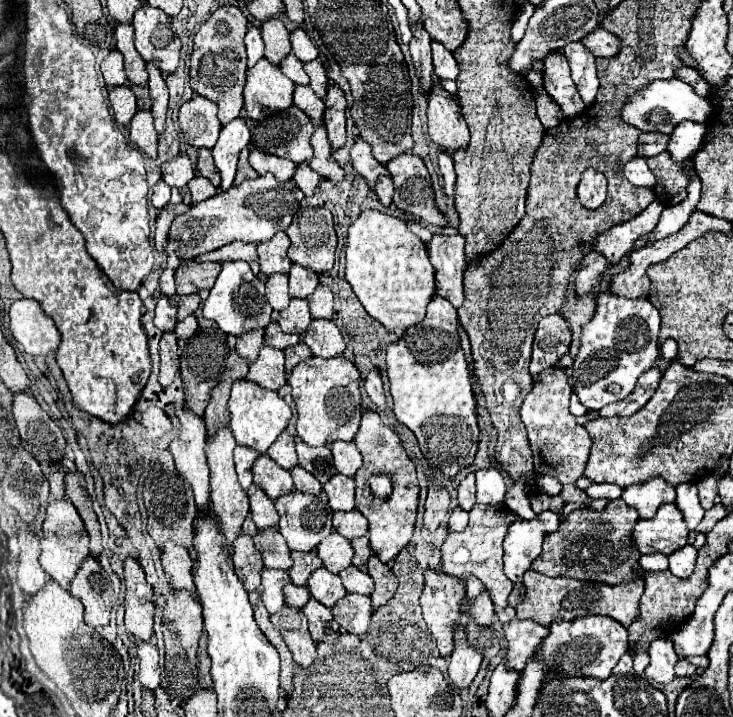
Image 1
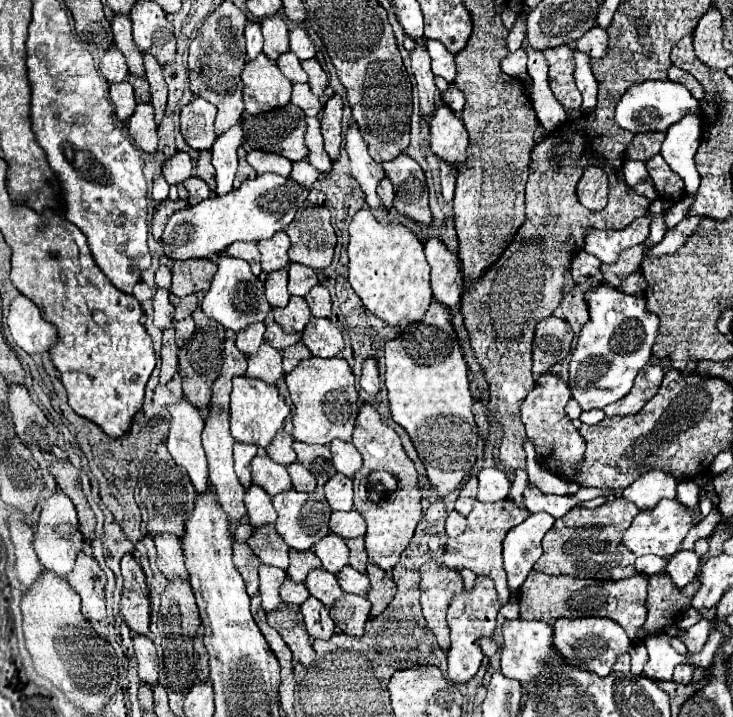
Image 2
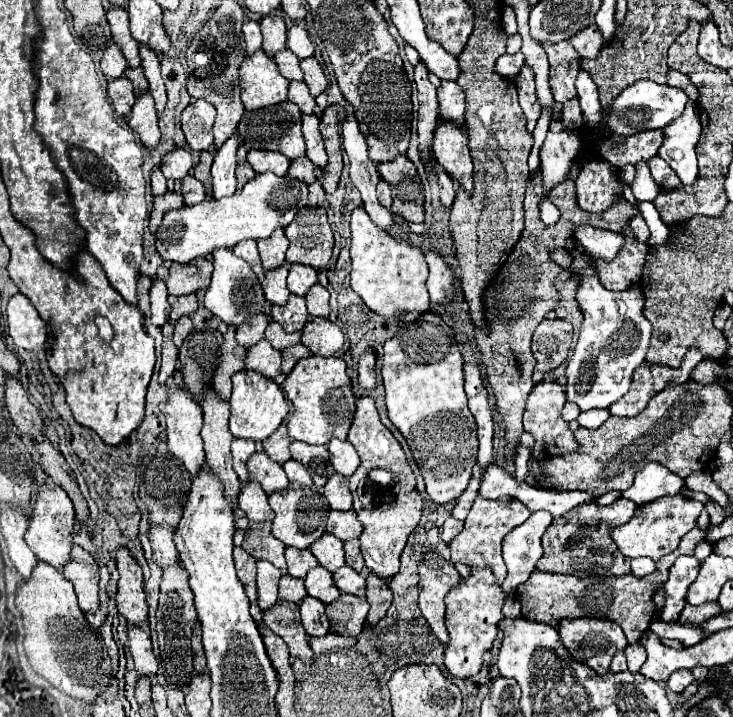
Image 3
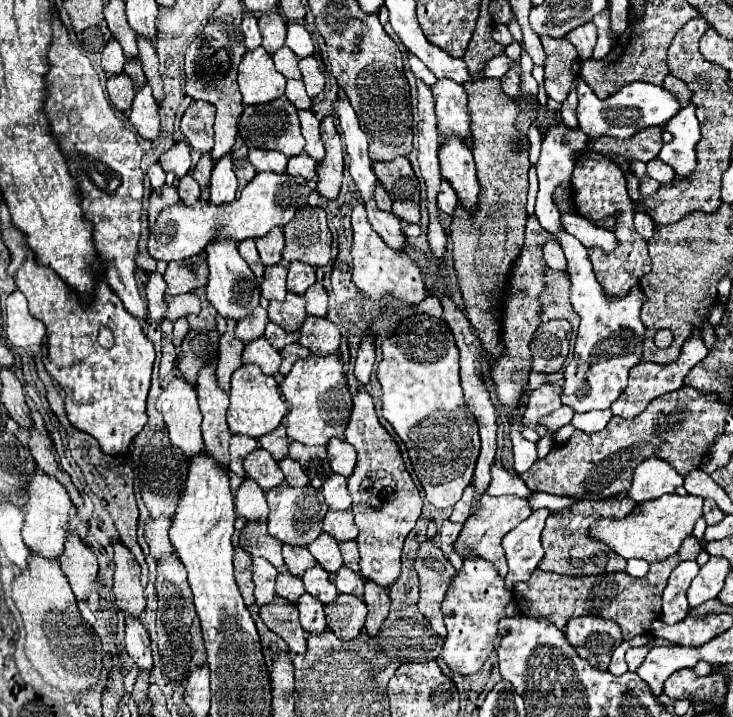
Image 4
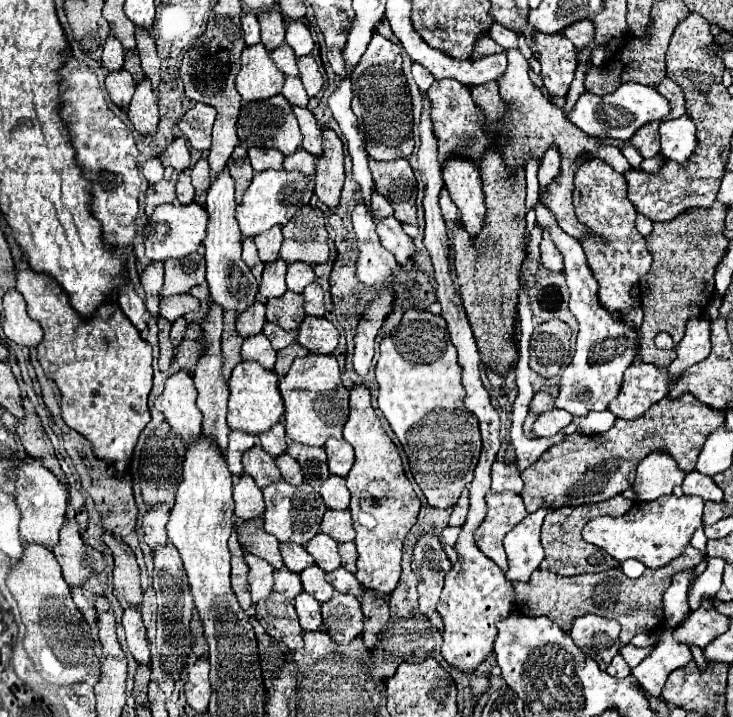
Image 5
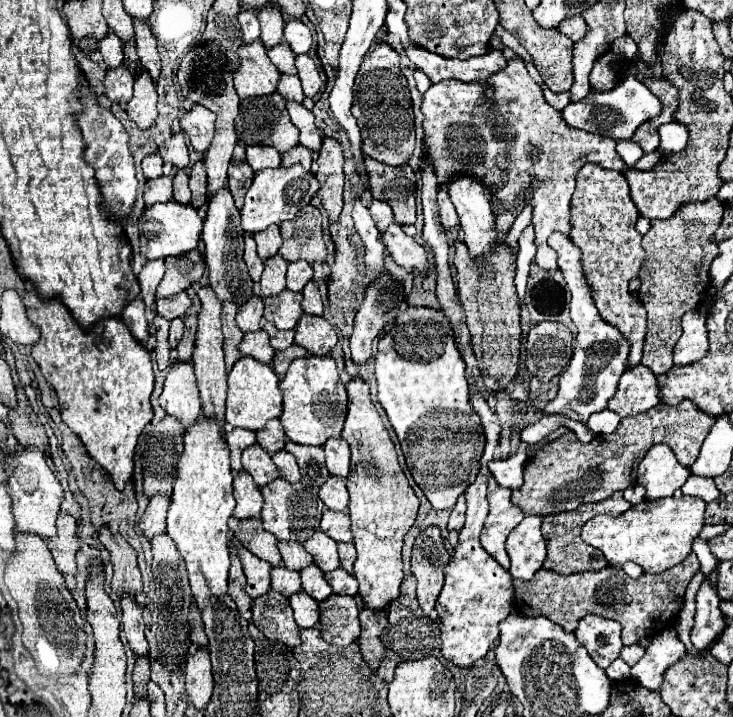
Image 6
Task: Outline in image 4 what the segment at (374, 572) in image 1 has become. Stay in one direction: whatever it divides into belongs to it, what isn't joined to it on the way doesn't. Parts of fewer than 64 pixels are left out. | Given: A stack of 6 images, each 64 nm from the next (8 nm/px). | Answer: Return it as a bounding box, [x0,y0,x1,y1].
[364,580,390,636]

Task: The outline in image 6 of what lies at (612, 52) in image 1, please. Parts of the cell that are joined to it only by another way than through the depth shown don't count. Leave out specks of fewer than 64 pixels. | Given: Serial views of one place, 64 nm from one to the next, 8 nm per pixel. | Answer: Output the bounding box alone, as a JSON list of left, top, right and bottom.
[558,16,588,42]

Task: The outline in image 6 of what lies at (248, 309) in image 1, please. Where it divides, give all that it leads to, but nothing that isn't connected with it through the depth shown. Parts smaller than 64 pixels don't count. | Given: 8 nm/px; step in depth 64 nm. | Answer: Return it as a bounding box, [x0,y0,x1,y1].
[202,186,252,306]

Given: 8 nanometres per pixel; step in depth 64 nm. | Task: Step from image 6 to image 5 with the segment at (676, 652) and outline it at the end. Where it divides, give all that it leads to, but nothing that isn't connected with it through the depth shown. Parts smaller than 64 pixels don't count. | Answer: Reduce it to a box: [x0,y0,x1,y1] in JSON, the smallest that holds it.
[632,628,692,696]

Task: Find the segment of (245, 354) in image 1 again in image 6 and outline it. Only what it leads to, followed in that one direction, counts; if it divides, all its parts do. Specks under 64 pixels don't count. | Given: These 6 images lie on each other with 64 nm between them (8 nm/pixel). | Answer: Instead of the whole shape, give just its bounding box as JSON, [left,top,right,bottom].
[236,296,264,332]

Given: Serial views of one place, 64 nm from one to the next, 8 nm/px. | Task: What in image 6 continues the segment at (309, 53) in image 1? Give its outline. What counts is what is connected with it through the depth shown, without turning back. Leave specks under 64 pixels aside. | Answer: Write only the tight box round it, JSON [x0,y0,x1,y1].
[284,20,312,56]

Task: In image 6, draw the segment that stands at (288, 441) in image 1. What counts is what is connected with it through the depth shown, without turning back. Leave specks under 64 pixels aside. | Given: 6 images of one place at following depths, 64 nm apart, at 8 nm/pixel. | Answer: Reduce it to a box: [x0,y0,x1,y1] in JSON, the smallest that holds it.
[256,418,286,454]

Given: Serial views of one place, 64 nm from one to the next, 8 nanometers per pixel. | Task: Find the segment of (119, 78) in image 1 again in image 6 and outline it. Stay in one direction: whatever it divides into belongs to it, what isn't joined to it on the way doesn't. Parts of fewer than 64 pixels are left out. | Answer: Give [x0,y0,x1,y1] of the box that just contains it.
[100,32,124,68]

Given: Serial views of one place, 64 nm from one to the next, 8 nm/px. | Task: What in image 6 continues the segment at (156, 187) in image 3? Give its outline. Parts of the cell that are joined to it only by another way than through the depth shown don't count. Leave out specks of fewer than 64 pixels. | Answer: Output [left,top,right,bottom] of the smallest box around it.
[142,154,162,180]

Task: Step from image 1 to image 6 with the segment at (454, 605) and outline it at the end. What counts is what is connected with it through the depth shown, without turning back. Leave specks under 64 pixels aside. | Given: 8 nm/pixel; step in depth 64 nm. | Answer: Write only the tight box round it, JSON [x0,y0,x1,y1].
[412,526,450,622]

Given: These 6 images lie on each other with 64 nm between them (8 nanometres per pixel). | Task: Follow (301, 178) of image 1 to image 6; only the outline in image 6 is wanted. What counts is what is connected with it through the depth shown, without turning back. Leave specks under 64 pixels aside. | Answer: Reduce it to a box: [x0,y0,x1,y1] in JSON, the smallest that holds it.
[282,144,312,170]

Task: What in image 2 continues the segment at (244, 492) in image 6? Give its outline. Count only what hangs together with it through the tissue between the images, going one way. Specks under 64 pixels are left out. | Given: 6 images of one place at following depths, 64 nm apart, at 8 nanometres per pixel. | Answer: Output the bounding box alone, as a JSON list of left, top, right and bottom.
[244,484,276,526]

